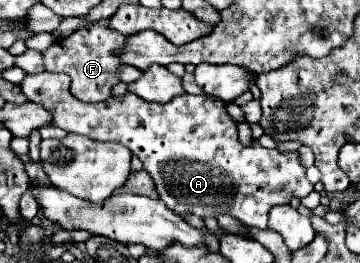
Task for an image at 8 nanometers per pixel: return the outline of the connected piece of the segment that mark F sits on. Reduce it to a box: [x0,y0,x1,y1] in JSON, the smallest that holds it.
[43,23,127,101]

